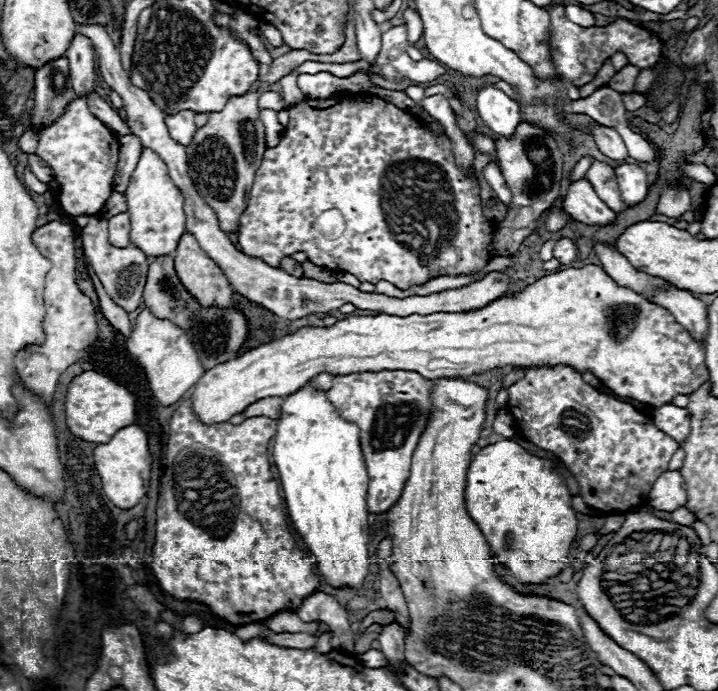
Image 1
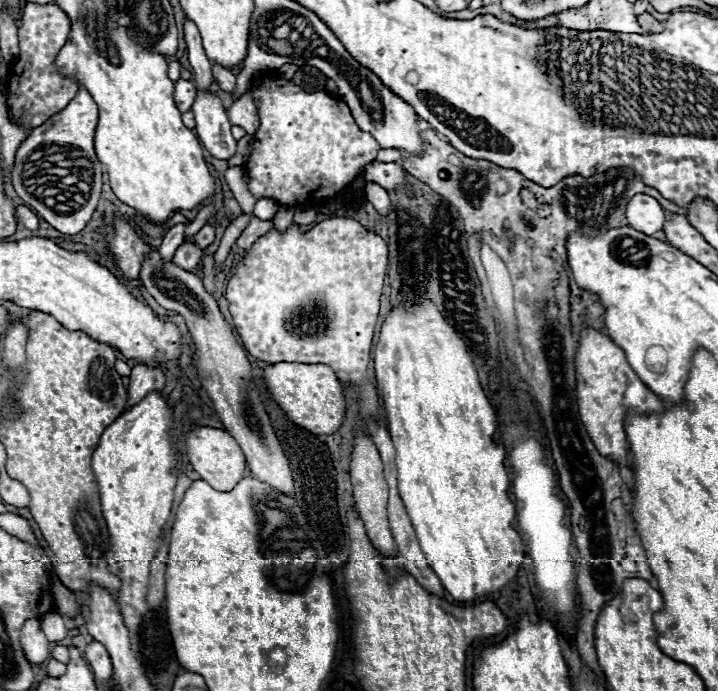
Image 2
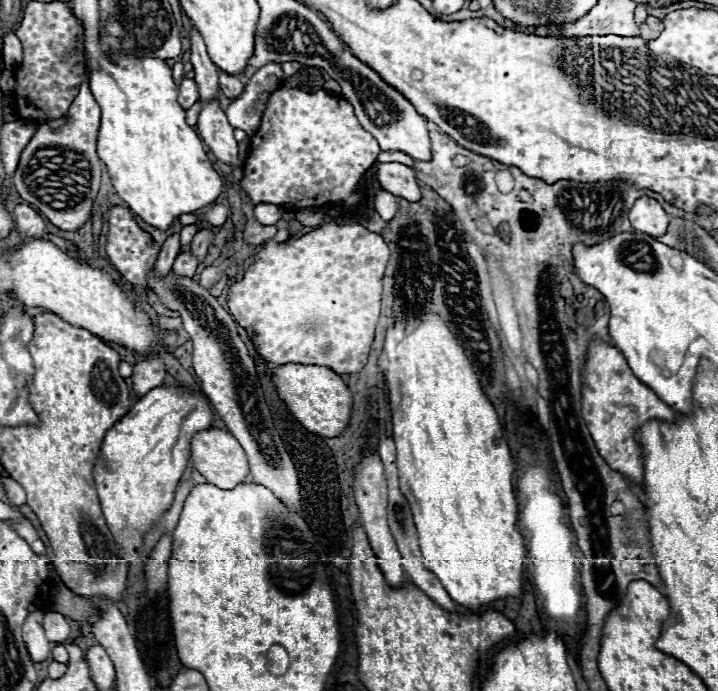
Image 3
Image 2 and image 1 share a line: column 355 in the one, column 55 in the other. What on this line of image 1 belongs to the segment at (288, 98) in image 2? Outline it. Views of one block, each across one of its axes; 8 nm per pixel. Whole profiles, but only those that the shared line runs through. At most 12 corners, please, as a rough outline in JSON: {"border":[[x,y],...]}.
{"border":[[86,98],[40,130],[60,206],[94,216],[112,192],[118,138]]}

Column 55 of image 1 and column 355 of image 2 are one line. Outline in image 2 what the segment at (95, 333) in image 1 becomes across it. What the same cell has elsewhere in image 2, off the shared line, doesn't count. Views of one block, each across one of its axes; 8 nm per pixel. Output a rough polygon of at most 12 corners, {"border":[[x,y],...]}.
{"border":[[350,218],[272,228],[226,286],[262,362],[328,364],[384,462],[406,572],[444,588],[396,488],[366,370],[386,242]]}

